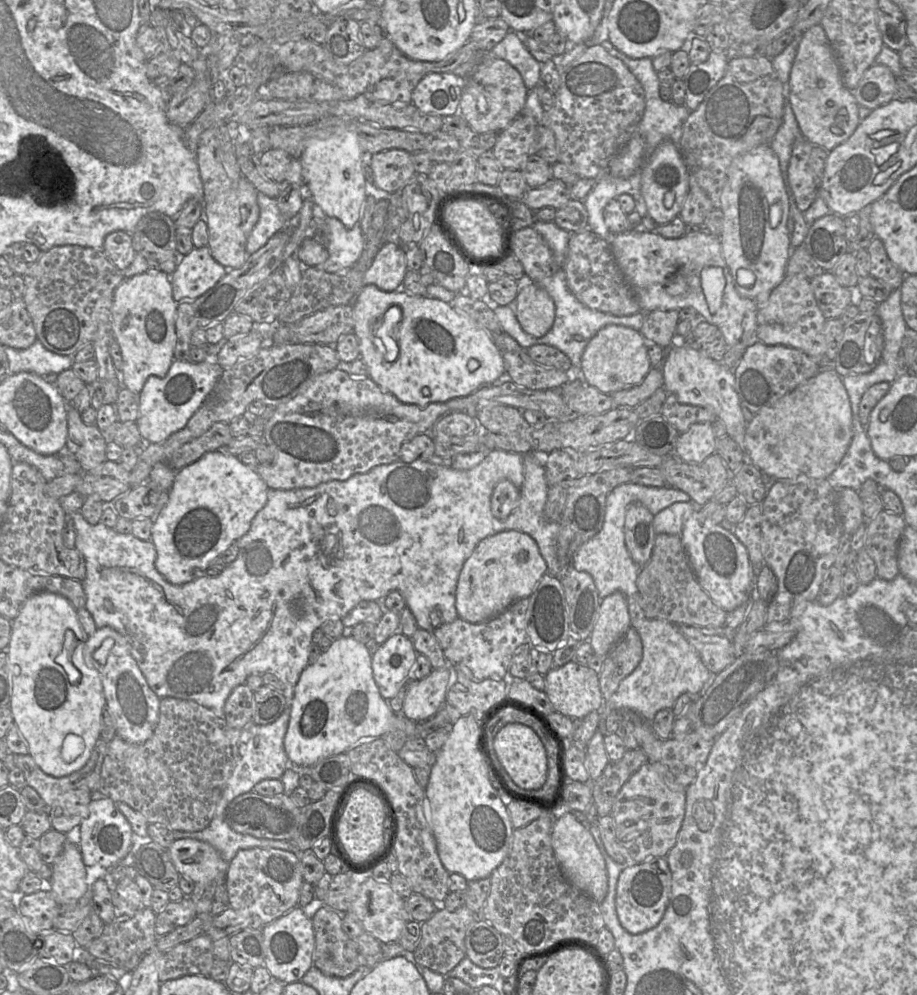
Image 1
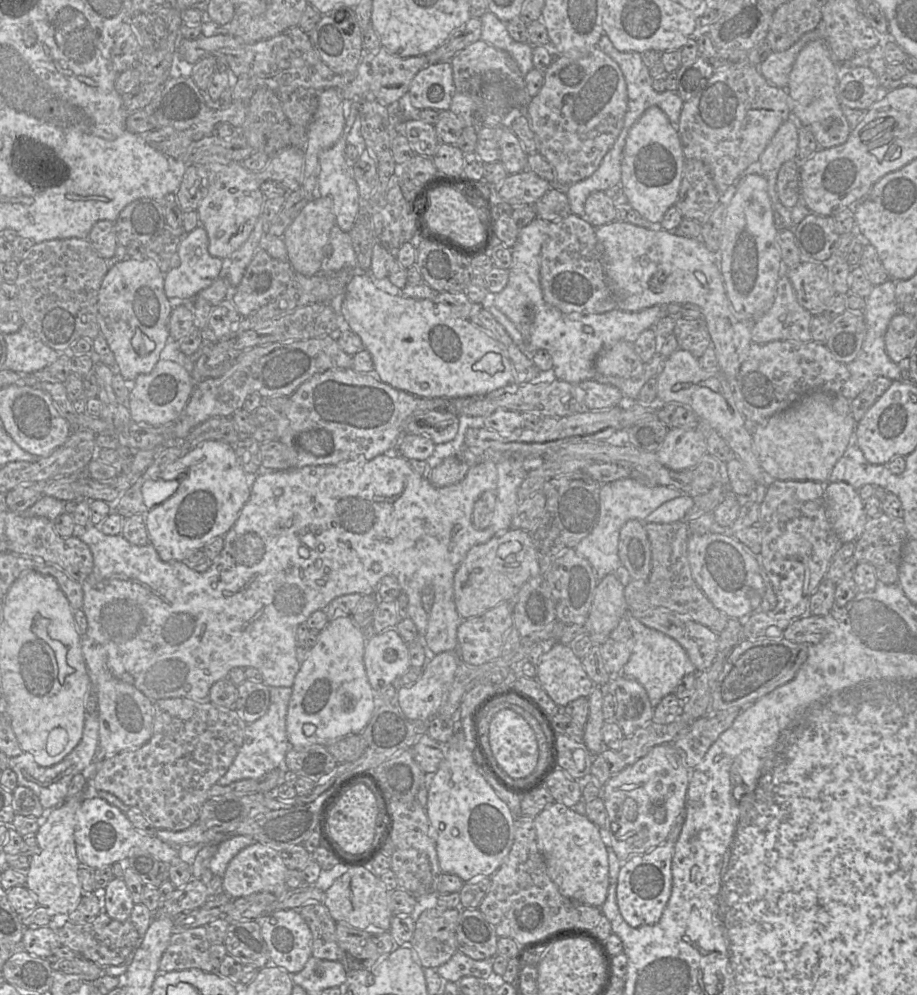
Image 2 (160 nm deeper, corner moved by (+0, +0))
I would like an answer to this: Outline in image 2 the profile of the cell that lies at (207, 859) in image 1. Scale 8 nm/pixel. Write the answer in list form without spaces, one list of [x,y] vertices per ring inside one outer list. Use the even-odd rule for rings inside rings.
[[[98,797],[87,798],[82,802],[77,812],[74,839],[79,861],[93,869],[112,866],[116,862],[128,859],[133,852],[148,852],[169,864],[179,859],[178,846],[138,831],[124,812]]]

